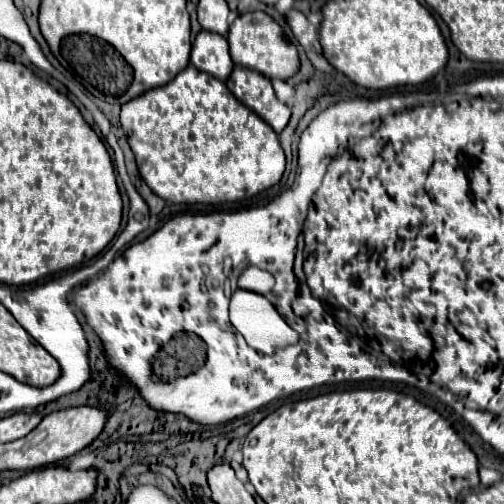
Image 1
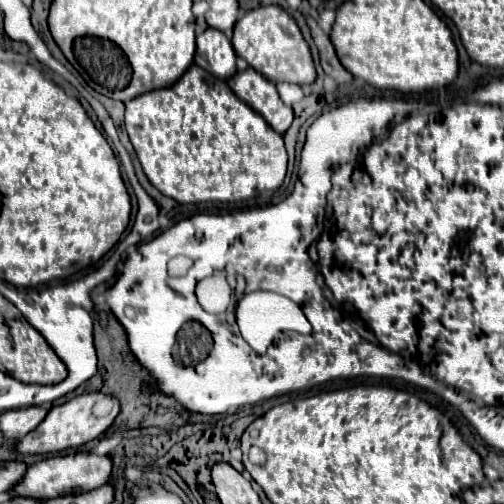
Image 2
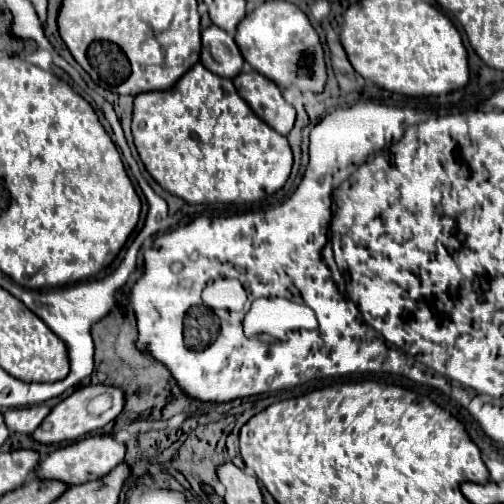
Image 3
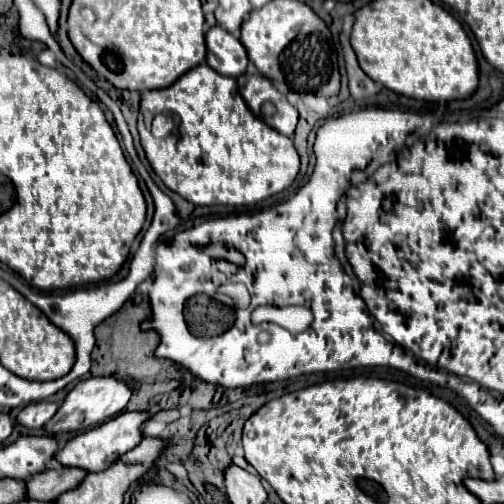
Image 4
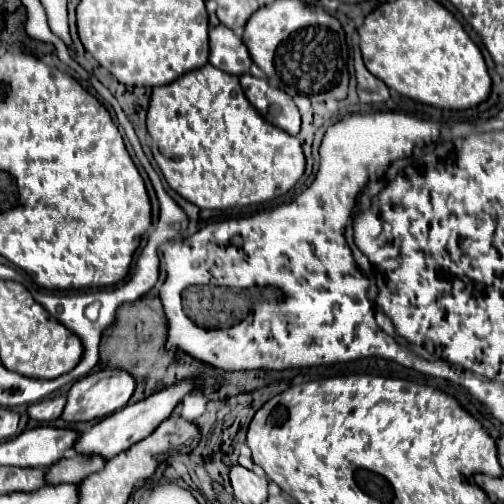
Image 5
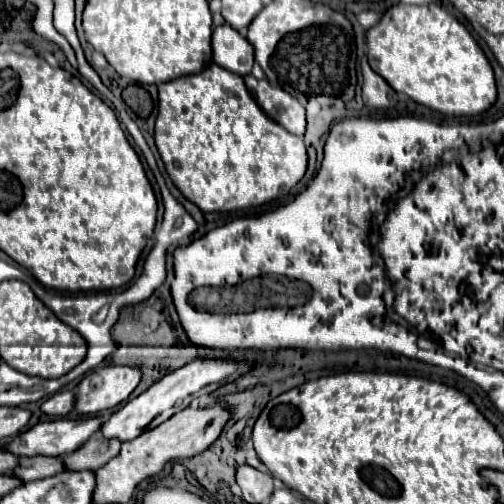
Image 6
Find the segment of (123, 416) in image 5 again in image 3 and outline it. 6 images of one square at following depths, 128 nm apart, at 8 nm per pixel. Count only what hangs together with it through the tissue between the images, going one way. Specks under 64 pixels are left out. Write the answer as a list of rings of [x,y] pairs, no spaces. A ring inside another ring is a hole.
[[[106,434],[104,436],[90,436],[90,438],[72,442],[64,448],[50,452],[44,460],[40,460],[40,464],[36,468],[36,478],[58,480],[58,482],[64,482],[68,486],[76,486],[76,484],[100,480],[112,468],[116,468],[122,460],[124,460],[124,444],[116,442],[112,436],[106,436]]]

